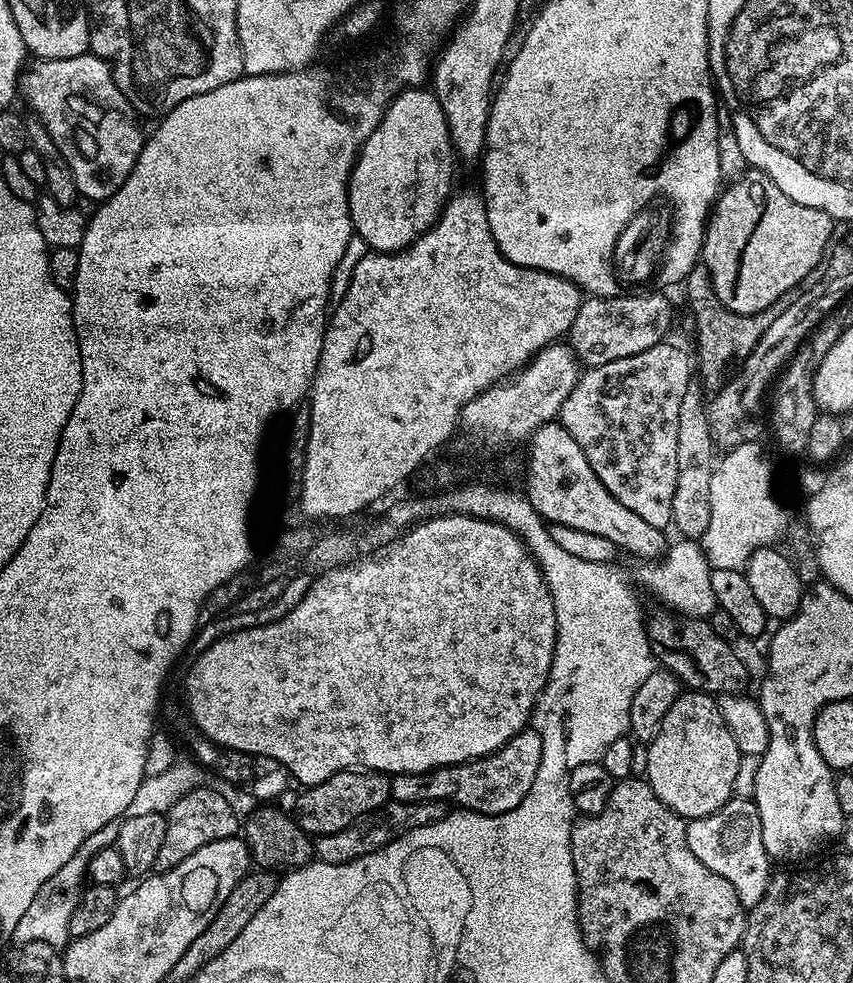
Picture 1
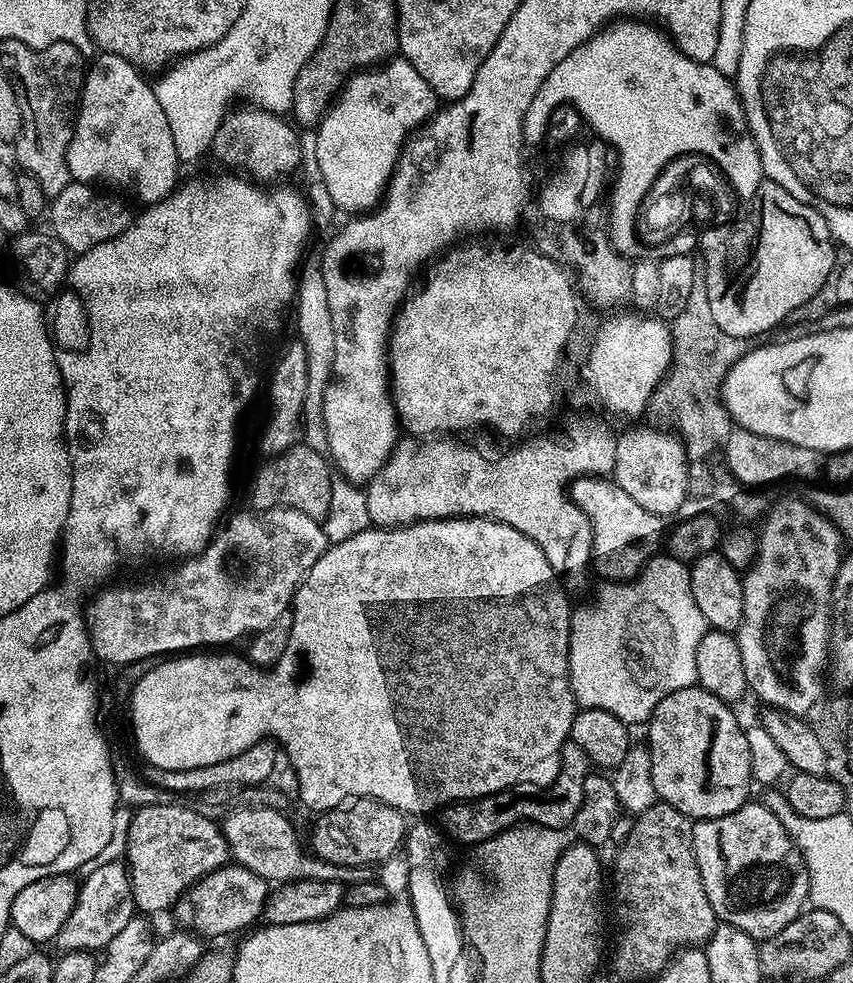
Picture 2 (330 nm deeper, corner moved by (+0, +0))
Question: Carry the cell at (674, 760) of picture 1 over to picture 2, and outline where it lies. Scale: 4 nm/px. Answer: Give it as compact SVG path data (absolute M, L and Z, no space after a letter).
M693 686L674 690L674 694L666 694L666 698L662 698L662 702L658 702L652 711L651 720L647 721L646 747L650 754L650 774L657 797L693 821L722 818L749 803L748 791L754 788L750 770L750 742L745 725L736 721L732 711L729 705L723 704L714 694L702 687Z

